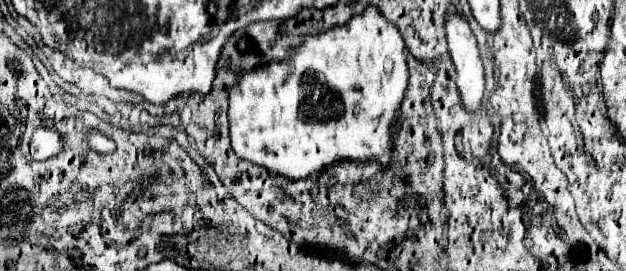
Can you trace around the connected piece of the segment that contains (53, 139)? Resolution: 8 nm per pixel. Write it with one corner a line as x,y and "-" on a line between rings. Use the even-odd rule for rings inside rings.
40,128
30,142
30,154
36,160
48,160
52,156
58,156
66,150
64,138
56,132
56,130
48,130
48,128

